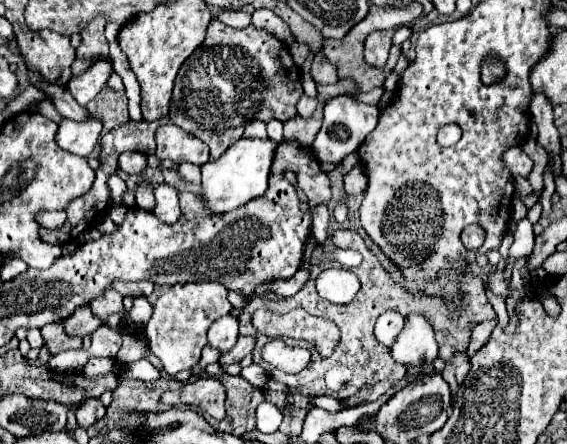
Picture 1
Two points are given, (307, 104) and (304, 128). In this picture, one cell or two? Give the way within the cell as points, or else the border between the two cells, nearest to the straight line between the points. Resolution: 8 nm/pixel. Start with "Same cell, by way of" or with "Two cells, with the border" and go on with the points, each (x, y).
Two cells, with the border (297, 114), (301, 114), (301, 116), (304, 117), (310, 117), (310, 115), (312, 115), (312, 113), (316, 110), (319, 101)

